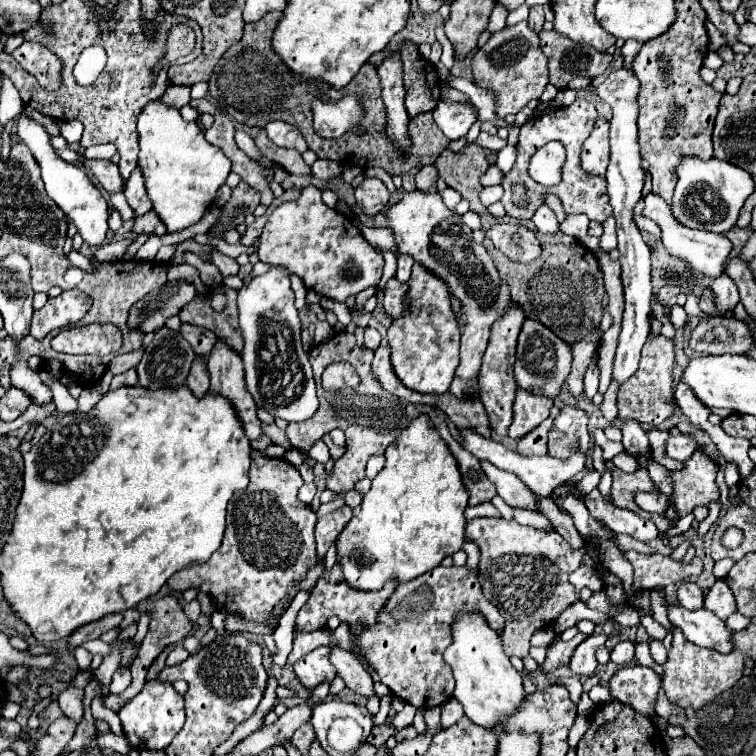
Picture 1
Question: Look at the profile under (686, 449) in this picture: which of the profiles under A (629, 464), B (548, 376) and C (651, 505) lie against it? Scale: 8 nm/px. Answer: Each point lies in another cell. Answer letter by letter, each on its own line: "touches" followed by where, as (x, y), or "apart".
A: apart
B: apart
C: apart

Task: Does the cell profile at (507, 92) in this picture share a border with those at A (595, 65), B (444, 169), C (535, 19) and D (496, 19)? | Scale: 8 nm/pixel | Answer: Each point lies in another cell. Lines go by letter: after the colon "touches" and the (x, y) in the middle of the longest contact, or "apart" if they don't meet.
A: touches (545, 56)
B: apart
C: touches (530, 27)
D: touches (499, 30)

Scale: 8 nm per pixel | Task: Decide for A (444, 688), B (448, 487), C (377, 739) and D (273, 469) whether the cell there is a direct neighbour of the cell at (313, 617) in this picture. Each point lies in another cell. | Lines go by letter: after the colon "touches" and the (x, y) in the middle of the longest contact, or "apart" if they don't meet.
A: touches (379, 612)
B: touches (365, 589)
C: apart
D: touches (318, 579)

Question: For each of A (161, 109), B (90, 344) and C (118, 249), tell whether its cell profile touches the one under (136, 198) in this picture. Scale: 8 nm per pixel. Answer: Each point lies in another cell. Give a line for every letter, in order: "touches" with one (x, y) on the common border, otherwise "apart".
A: touches (144, 187)
B: apart
C: apart

